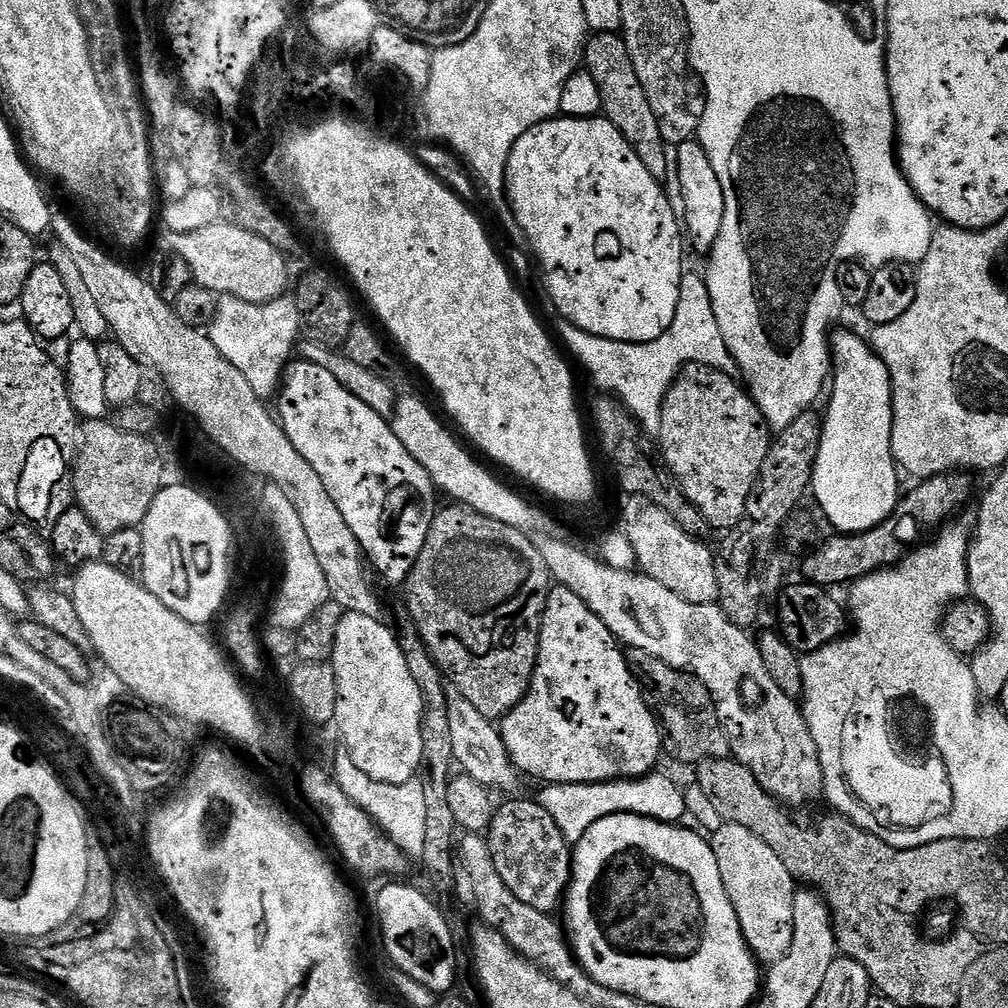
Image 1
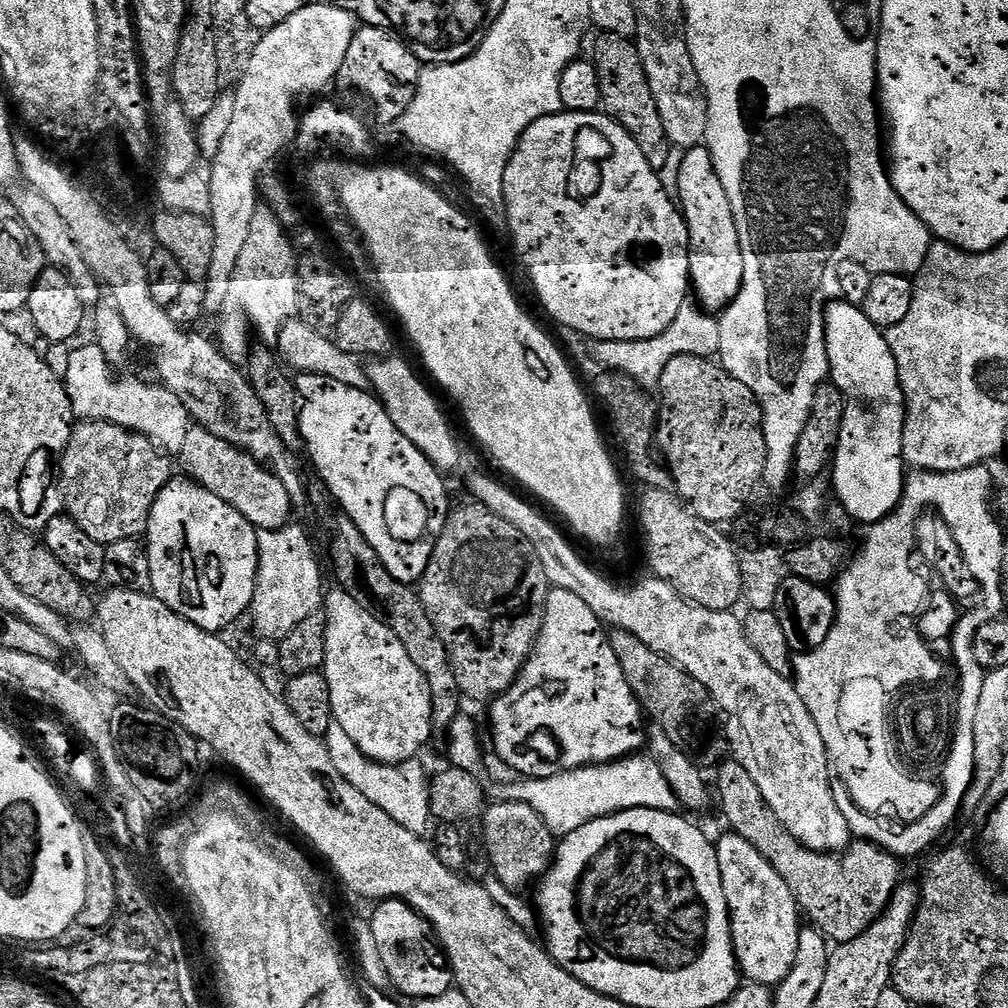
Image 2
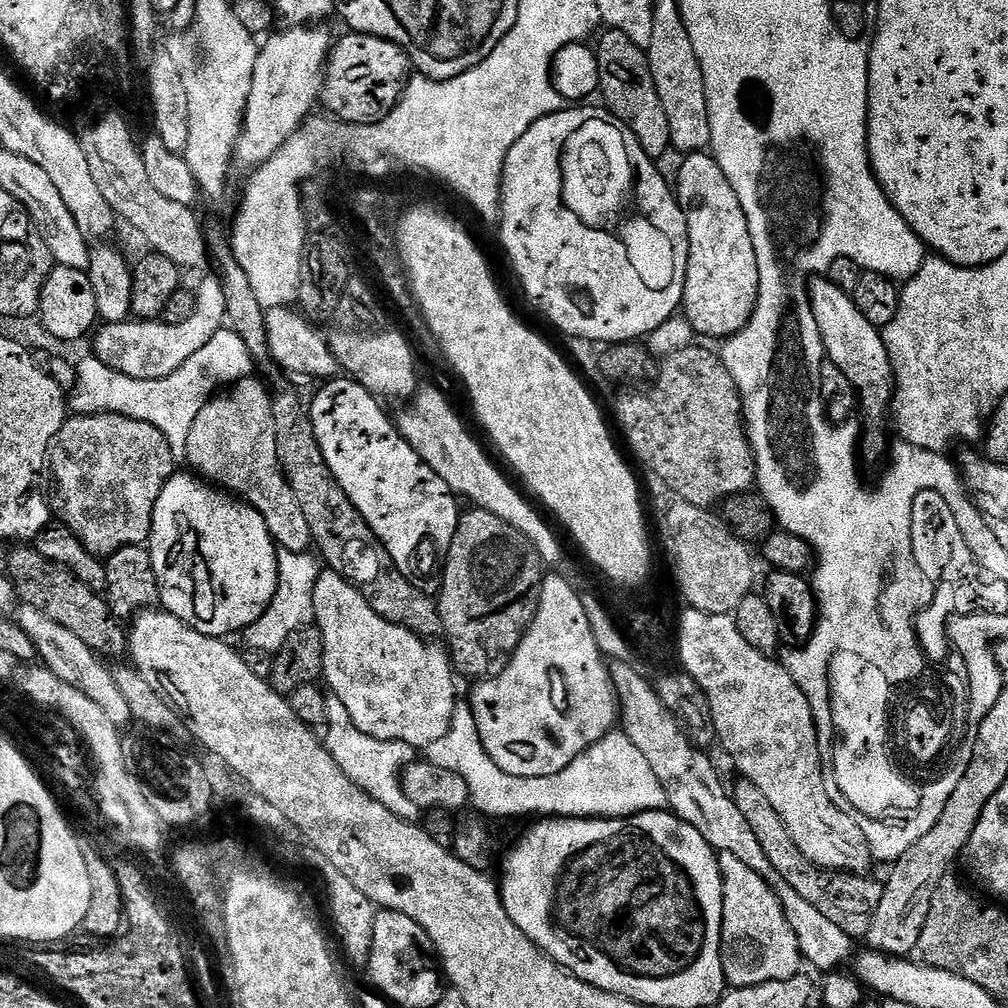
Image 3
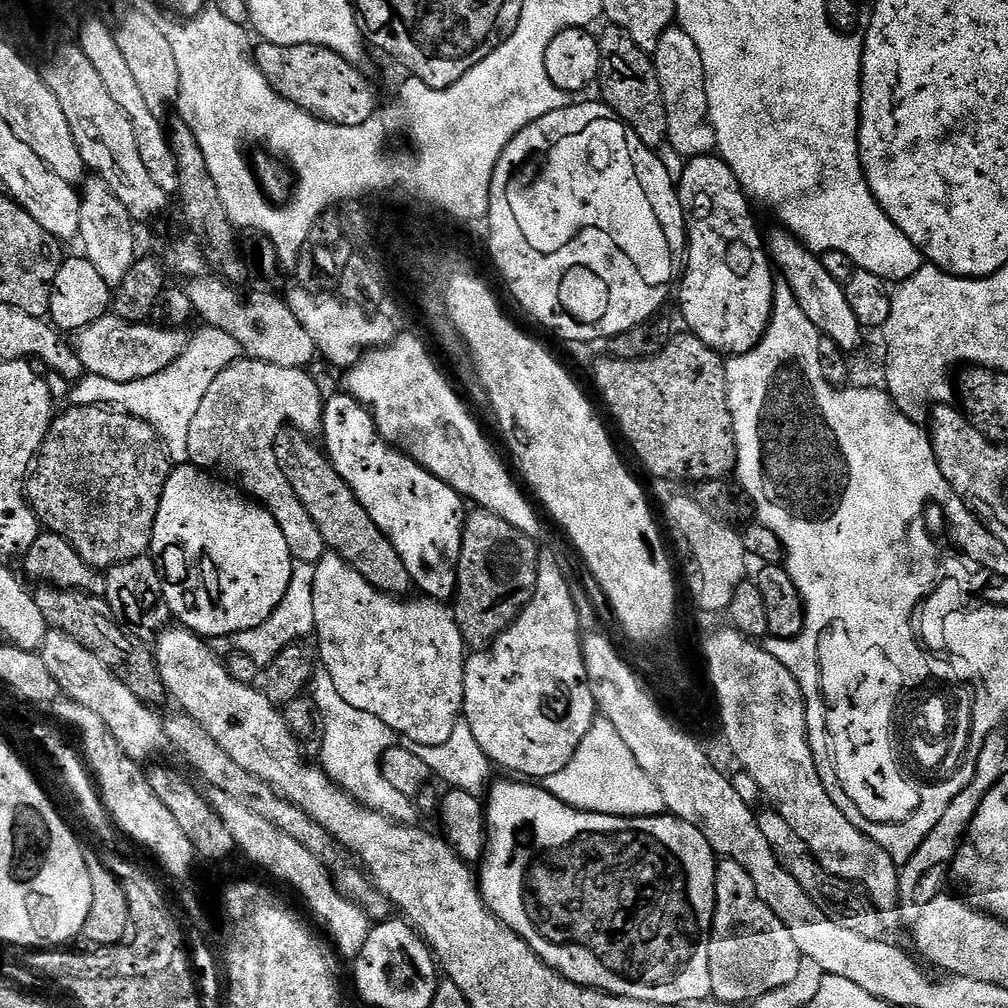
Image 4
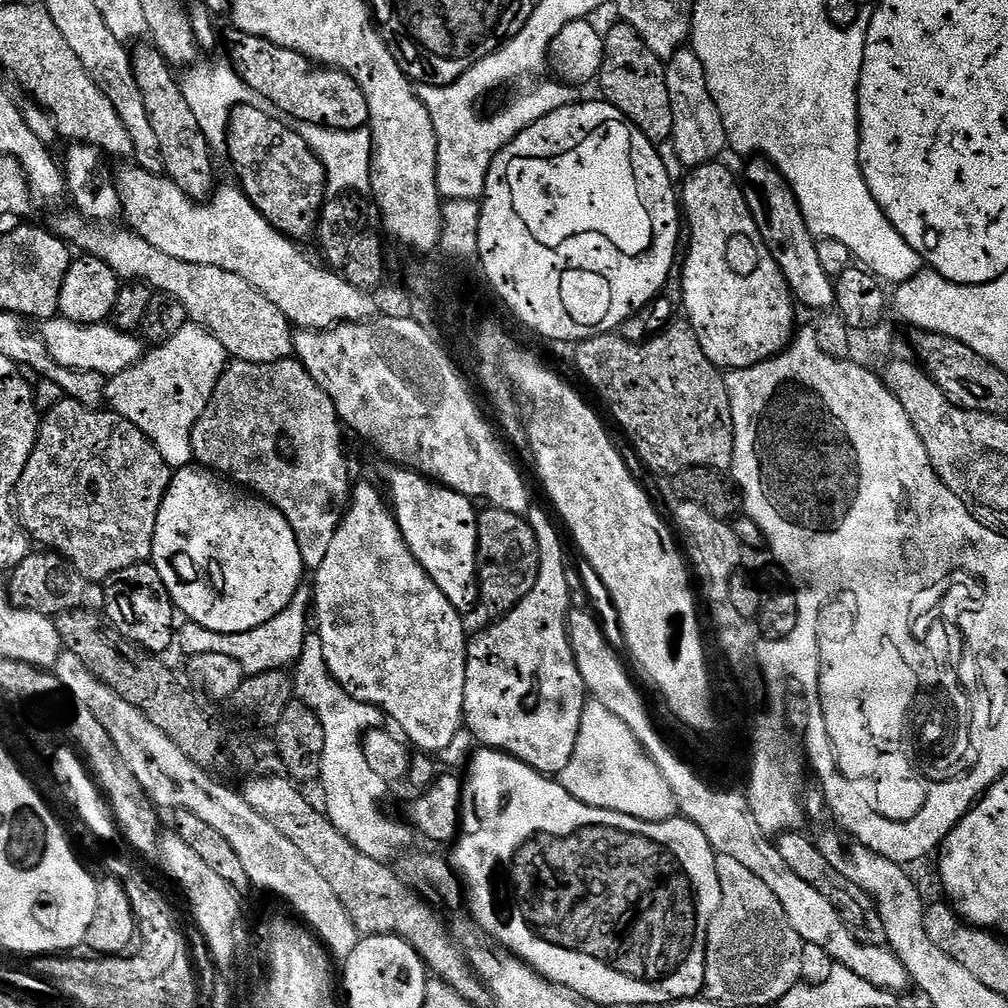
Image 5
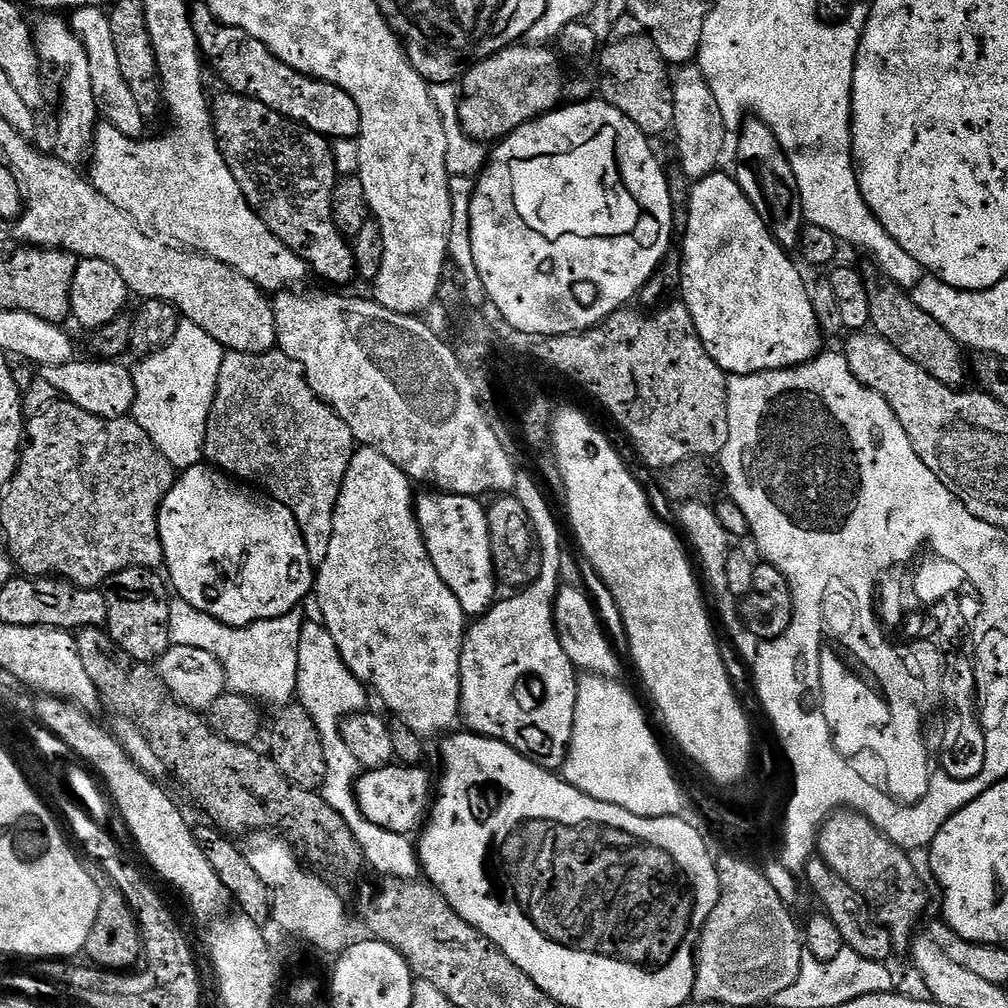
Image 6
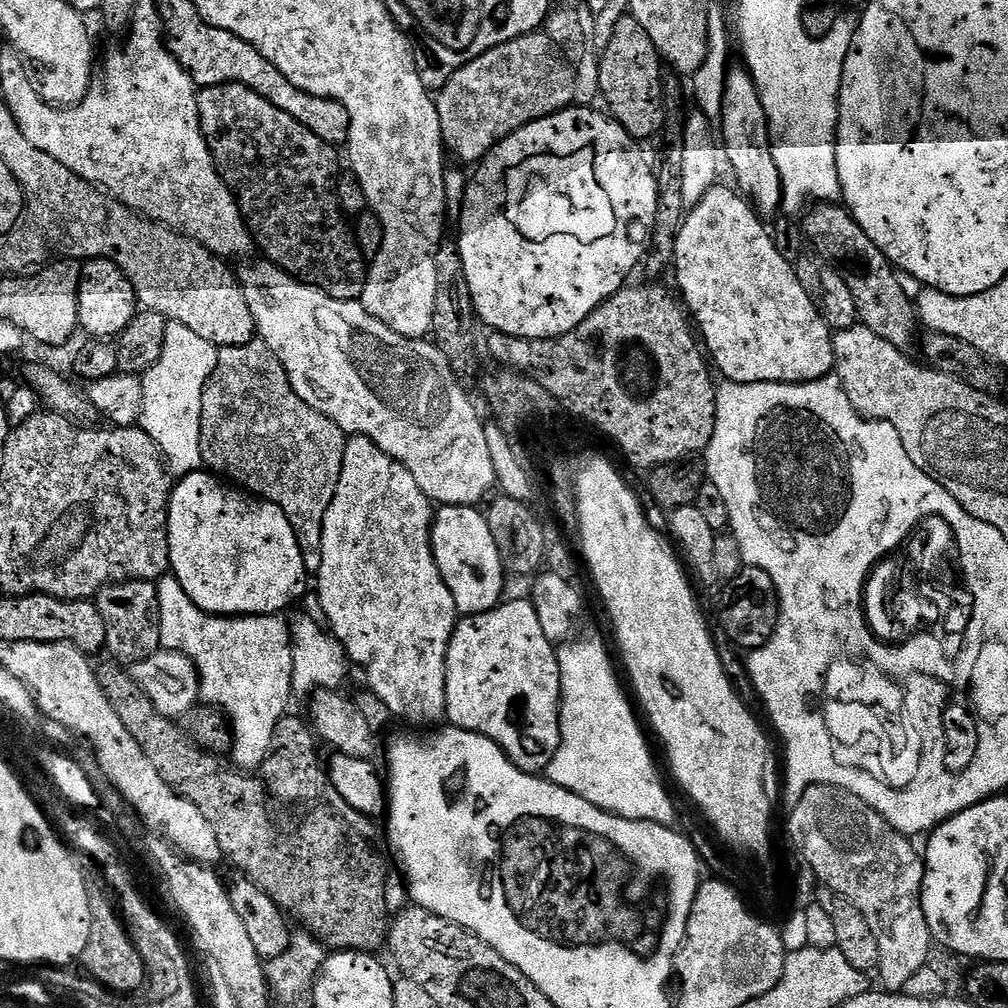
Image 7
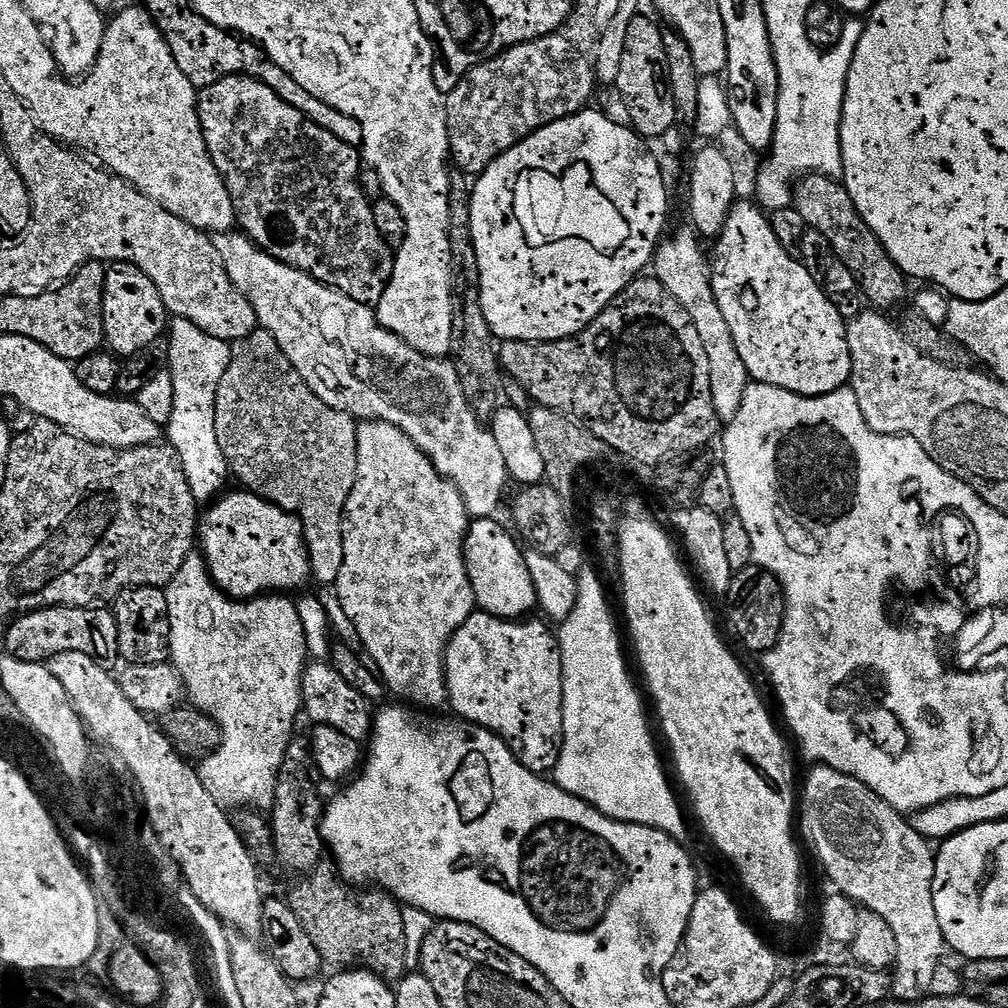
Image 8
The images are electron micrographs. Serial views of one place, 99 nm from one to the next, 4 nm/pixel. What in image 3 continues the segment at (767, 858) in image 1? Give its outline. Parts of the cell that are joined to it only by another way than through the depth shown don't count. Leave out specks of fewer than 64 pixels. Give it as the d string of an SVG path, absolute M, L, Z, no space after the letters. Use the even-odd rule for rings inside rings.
M729 852L719 853L720 873L724 883L722 906L722 942L720 957L724 979L733 988L762 986L762 982L782 982L801 971L802 957L798 938L786 922L782 902L776 892L746 862Z

